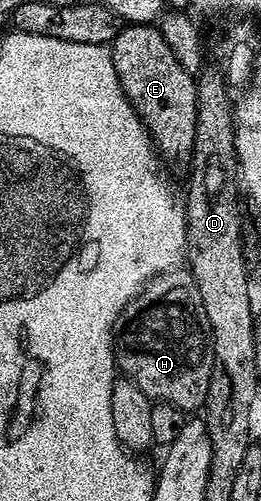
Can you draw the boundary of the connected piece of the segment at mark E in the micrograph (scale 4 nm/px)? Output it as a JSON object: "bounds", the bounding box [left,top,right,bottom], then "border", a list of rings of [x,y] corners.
{"bounds":[110,23,198,165],"border":[[[129,23],[124,29],[121,27],[110,47],[118,82],[148,129],[159,155],[172,164],[191,165],[198,114],[197,77],[179,65],[161,29],[151,23]]]}

